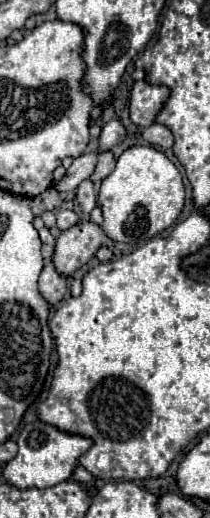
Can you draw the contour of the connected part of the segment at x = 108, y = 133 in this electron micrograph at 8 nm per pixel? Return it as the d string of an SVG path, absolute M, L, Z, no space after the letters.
M110 119L102 125L102 133L98 137L98 151L110 151L114 145L118 145L126 137L126 127L120 119Z

